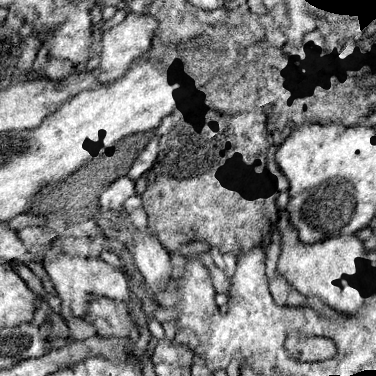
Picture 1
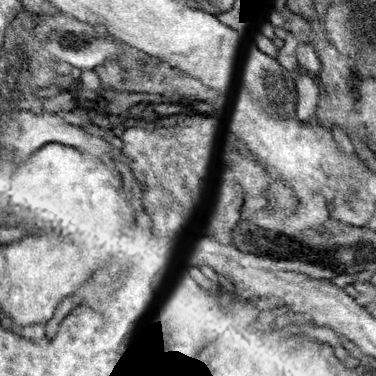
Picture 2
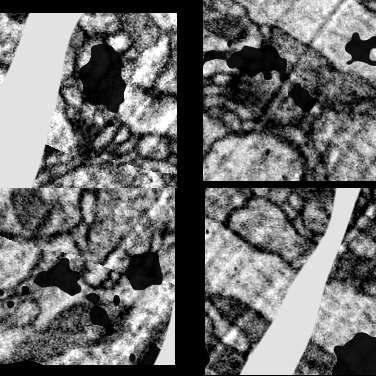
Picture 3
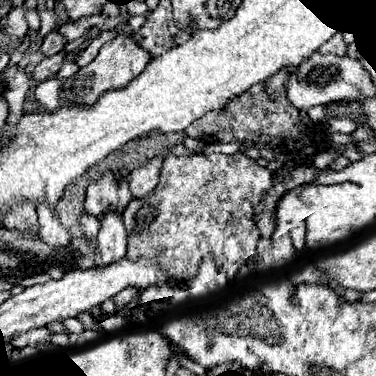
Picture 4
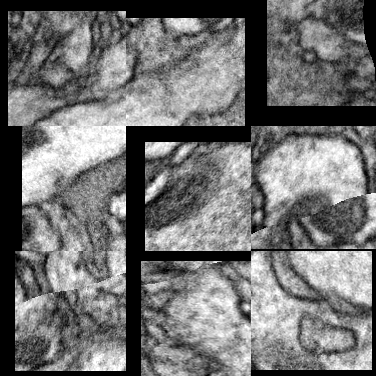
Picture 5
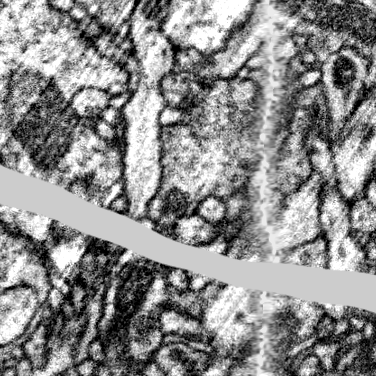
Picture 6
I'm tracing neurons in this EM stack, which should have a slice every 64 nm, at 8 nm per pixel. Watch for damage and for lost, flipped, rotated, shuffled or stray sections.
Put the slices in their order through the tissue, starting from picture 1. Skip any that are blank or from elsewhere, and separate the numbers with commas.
1, 5, 3, 4, 2, 6

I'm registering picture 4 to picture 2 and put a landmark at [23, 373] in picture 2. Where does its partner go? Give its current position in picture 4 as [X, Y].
[362, 341]

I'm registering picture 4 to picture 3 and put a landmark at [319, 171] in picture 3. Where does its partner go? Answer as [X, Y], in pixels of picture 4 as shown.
[254, 208]

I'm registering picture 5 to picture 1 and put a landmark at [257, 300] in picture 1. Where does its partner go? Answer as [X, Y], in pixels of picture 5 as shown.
[266, 292]

